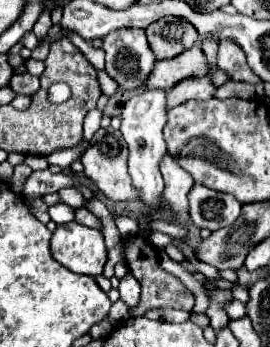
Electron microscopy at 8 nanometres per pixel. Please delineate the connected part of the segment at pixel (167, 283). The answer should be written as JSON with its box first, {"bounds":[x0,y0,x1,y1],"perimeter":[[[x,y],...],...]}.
{"bounds":[125,236,195,316],"perimeter":[[[133,236],[133,238],[125,240],[125,260],[127,260],[129,270],[141,282],[141,302],[135,308],[129,308],[131,316],[145,316],[149,310],[165,308],[165,306],[179,308],[179,310],[185,310],[185,312],[189,312],[193,308],[193,302],[195,302],[193,294],[181,284],[179,278],[175,278],[173,274],[169,274],[169,272],[159,268],[159,264],[157,264],[157,250],[145,238]]]}

